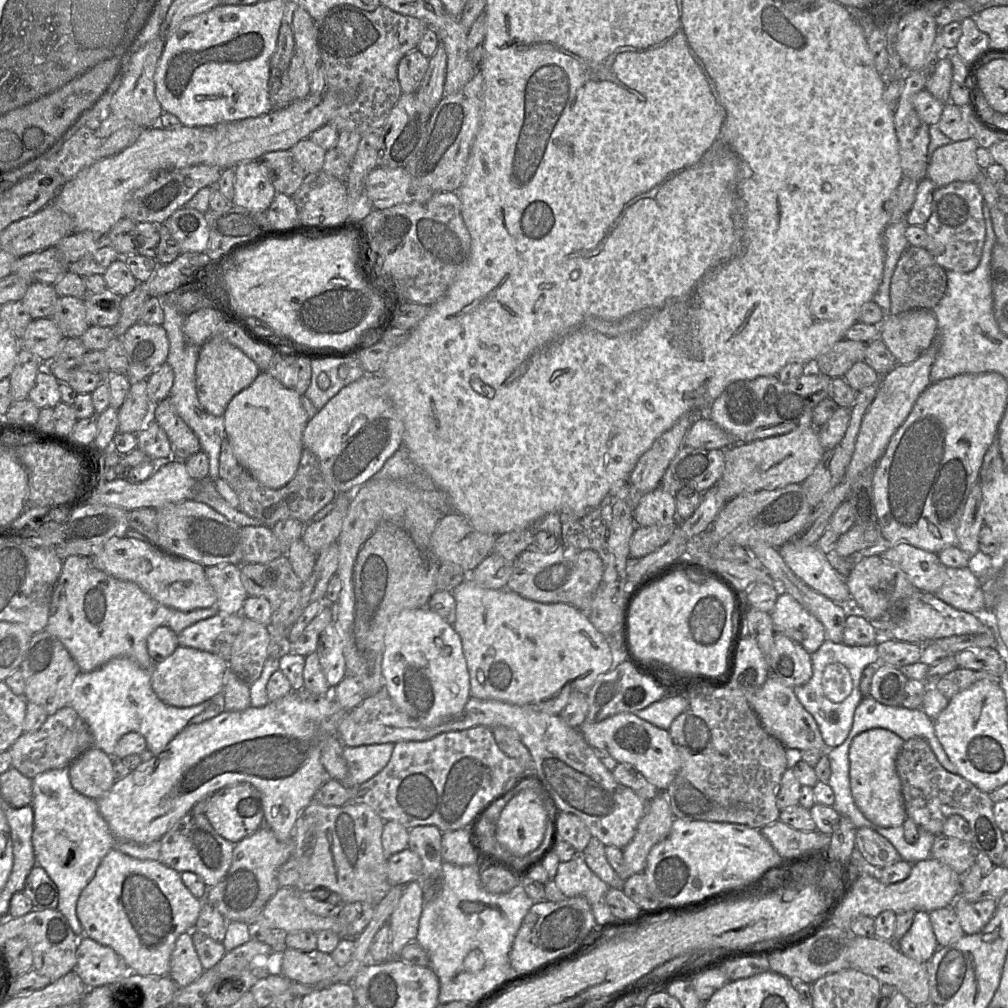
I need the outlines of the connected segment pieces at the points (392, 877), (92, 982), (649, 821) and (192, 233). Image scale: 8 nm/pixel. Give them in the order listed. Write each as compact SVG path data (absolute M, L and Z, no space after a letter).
M408 848L388 856L387 878L391 886L417 881L422 872L420 857Z
M83 935L78 940L74 971L88 989L112 985L130 971L123 958L110 947Z
M666 791L659 792L647 802L645 814L639 821L635 836L623 849L623 880L633 874L644 872L650 850L669 835L674 819Z
M181 207L164 224L179 245L181 253L204 253L209 244L209 227L203 213Z

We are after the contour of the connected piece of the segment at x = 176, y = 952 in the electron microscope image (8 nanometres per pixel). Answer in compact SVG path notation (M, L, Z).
M181 934L171 954L168 976L178 987L186 987L195 982L203 972L204 969L193 945L191 934Z

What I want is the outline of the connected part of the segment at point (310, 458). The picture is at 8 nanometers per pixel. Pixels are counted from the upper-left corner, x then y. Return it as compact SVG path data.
M225 437L221 443L219 456L219 477L226 481L239 498L239 510L256 518L267 527L273 527L278 521L295 518L307 524L312 517L328 503L333 502L337 493L325 480L319 462L314 453L304 448L297 471L283 487L272 489L255 480L235 458L232 447Z

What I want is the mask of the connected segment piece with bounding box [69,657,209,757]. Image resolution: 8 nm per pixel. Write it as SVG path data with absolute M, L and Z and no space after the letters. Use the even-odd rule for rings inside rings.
M117 657L91 672L80 672L76 676L70 687L69 705L88 726L93 747L113 757L118 740L127 733L136 732L145 738L146 749L154 756L158 755L191 718L209 705L209 700L186 708L163 703L151 687L150 671L127 657Z

